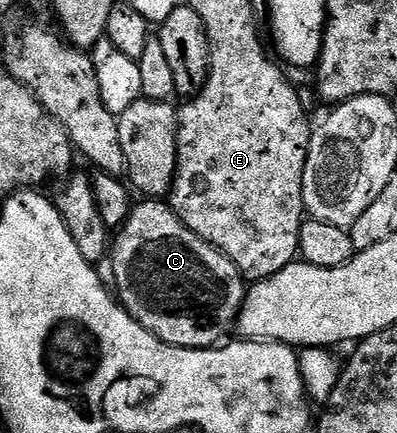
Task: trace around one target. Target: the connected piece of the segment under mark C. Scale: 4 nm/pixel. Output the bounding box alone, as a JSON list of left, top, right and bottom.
[109,201,249,350]

